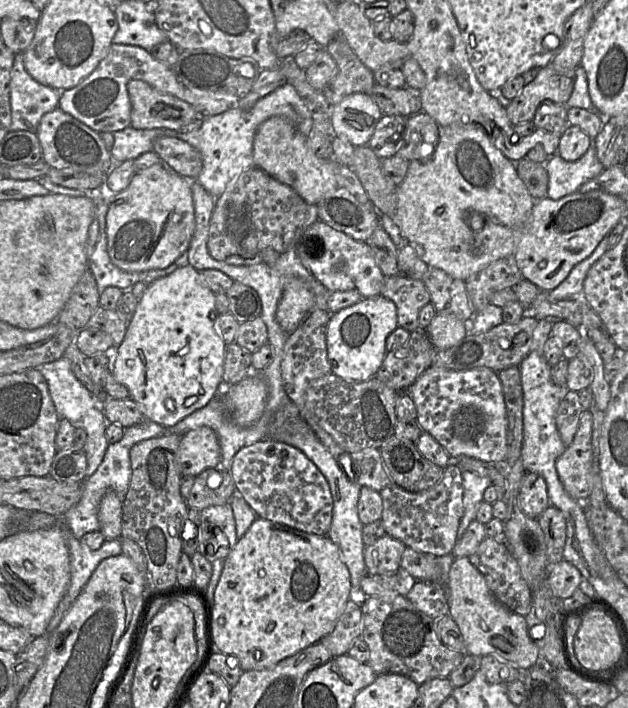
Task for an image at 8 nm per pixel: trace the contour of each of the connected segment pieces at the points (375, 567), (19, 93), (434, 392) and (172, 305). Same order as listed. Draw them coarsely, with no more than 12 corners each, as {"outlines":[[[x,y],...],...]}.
{"outlines":[[[385,534],[364,550],[372,574],[401,570],[406,545]],[[24,53],[11,71],[10,131],[36,132],[60,91],[36,81]],[[430,366],[408,393],[451,459],[504,466],[497,372]],[[189,264],[147,284],[110,371],[170,428],[218,397],[227,345]]]}

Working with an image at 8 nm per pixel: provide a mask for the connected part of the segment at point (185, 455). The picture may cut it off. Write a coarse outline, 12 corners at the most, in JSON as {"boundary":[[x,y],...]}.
{"boundary":[[201,426],[181,436],[176,462],[196,477],[221,462],[216,432]]}

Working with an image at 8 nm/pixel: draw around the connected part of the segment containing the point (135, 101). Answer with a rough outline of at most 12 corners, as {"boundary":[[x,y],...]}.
{"boundary":[[142,80],[127,84],[130,126],[180,132],[200,116]]}

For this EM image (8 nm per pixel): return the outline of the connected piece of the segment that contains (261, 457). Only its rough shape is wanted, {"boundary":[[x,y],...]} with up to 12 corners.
{"boundary":[[262,439],[235,454],[257,517],[328,535],[330,487],[301,450]]}

